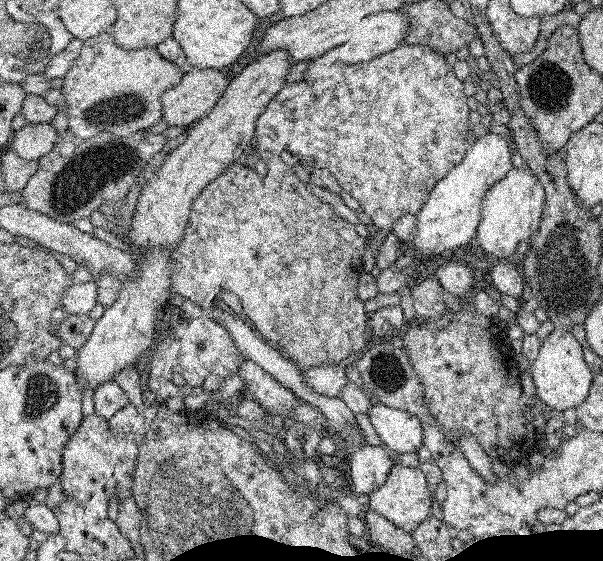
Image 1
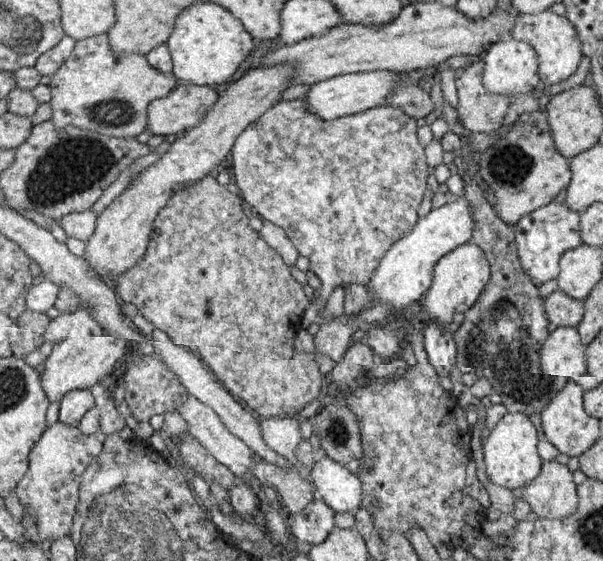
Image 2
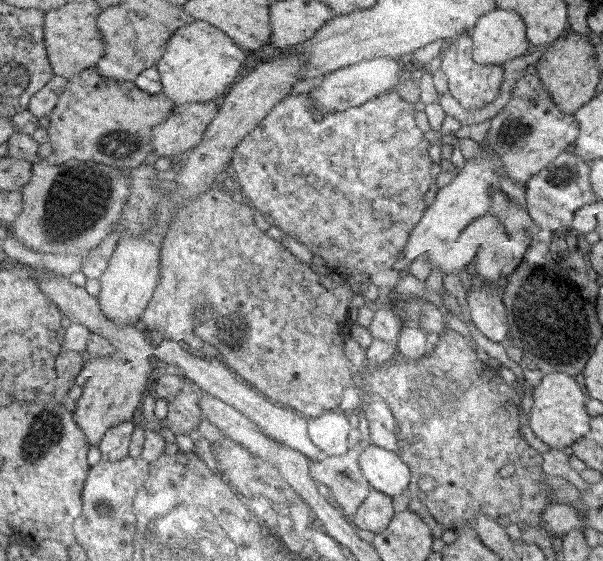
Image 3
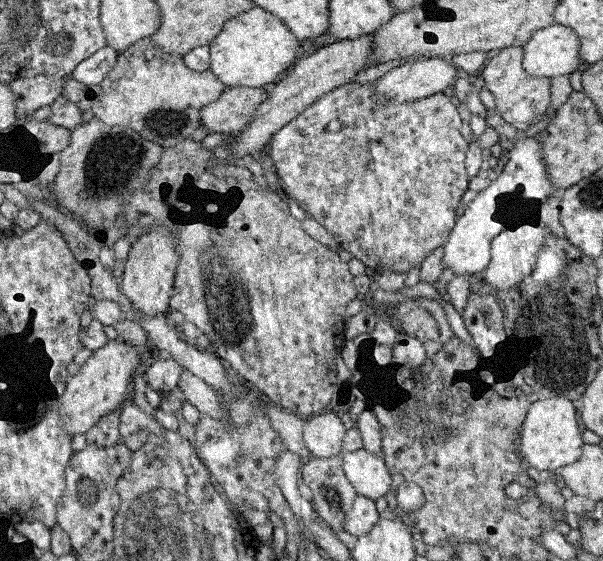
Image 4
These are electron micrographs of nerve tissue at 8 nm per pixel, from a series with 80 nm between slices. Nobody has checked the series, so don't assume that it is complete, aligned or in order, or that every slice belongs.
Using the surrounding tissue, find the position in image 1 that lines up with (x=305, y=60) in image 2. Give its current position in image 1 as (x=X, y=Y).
(x=316, y=30)

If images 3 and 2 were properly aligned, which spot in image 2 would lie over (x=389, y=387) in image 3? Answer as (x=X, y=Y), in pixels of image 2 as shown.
(x=351, y=400)

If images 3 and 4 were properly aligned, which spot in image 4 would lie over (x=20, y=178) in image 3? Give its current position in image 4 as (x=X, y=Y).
(x=59, y=147)

